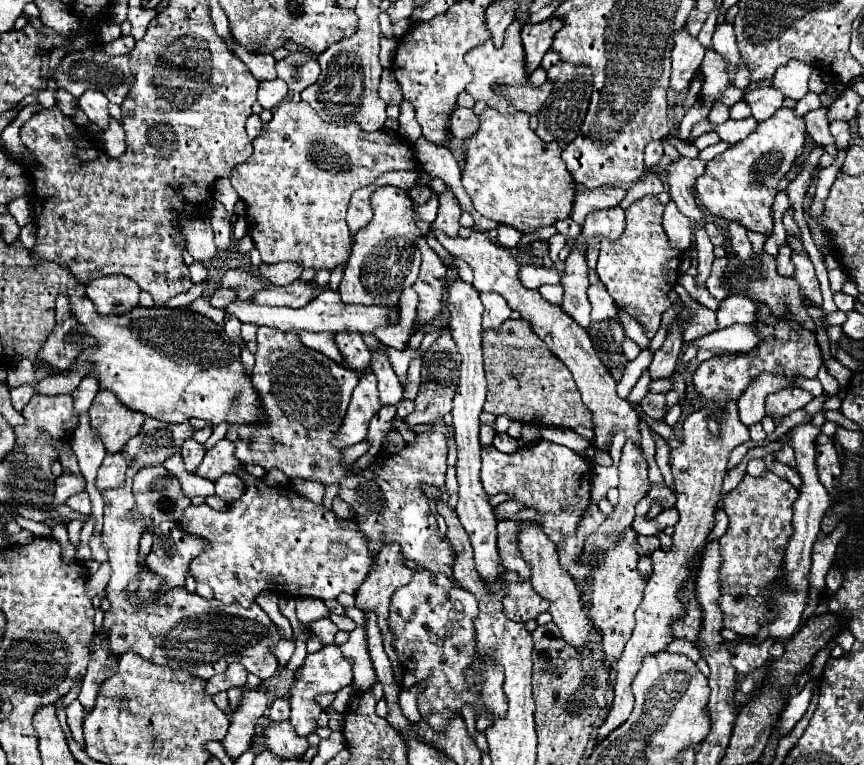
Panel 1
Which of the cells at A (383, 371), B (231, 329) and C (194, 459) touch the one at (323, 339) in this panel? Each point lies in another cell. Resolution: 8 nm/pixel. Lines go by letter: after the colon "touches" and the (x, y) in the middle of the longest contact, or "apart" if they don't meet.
A: apart
B: apart
C: apart

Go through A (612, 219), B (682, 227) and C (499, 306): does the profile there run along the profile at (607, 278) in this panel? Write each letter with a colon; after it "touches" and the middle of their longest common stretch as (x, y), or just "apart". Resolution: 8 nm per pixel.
A: touches (622, 231)
B: touches (666, 234)
C: apart

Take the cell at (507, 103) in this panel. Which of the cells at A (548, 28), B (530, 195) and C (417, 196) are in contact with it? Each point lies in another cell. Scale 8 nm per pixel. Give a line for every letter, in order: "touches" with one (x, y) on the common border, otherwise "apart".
A: touches (523, 50)
B: touches (508, 112)
C: apart

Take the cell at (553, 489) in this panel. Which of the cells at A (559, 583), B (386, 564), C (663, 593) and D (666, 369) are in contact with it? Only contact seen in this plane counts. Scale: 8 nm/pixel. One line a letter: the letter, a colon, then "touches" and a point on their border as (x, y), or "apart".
A: touches (544, 534)
B: apart
C: apart
D: apart

